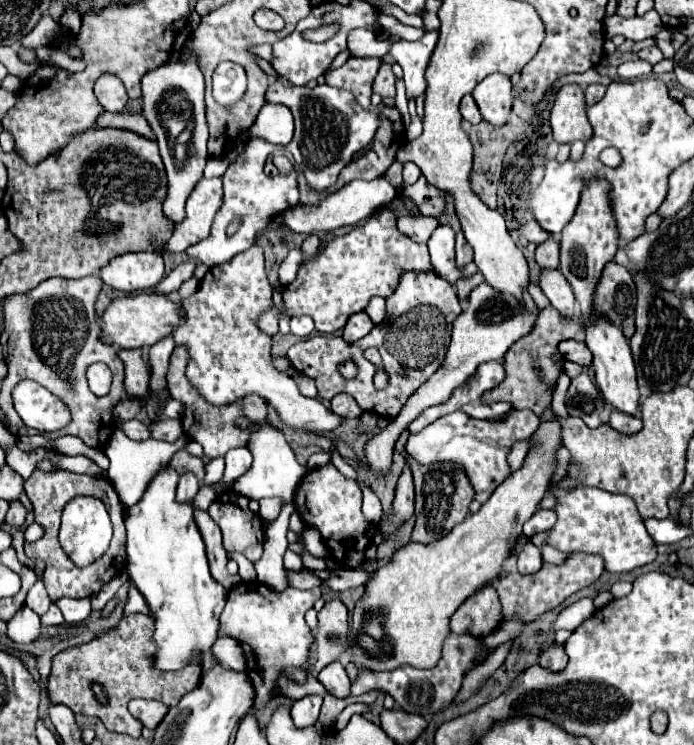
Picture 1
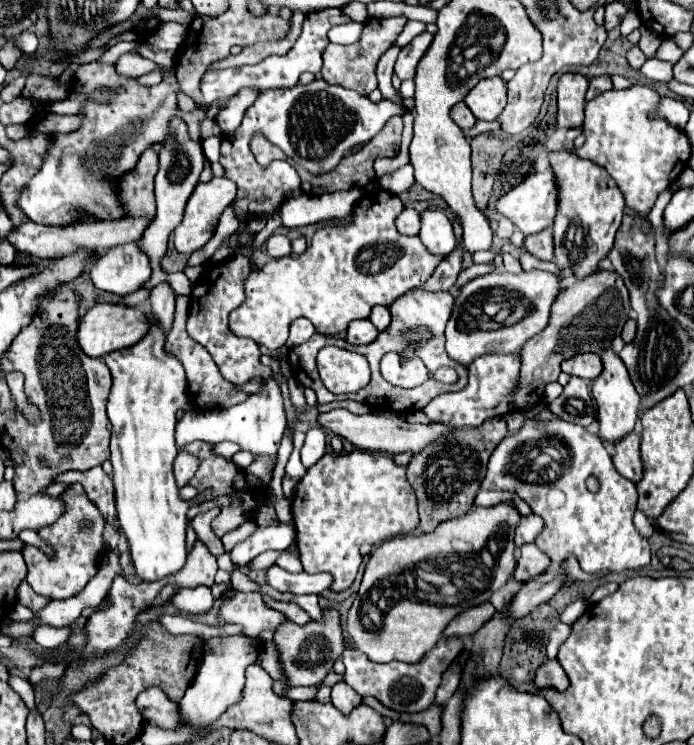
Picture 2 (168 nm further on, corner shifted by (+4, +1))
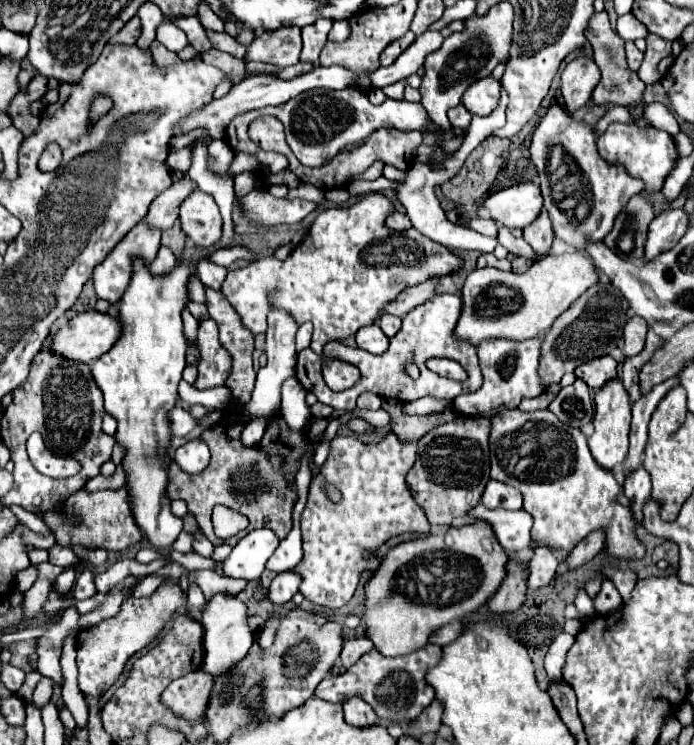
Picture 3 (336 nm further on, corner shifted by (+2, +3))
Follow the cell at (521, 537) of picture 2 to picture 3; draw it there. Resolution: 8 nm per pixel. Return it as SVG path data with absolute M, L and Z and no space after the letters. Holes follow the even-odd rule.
M479 504L467 512L467 518L469 524L483 520L493 530L503 550L512 552L510 556L515 562L528 562L532 558L533 550L527 546L531 538L529 532L533 520L529 518L529 514L525 514L525 510L505 510L505 508L489 510L483 504ZM515 550L519 551L515 552Z

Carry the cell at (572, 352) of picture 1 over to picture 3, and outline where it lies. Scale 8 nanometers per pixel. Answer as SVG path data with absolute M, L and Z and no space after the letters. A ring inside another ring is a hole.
M611 356L597 358L593 362L587 362L585 366L579 366L575 370L575 376L581 378L589 388L601 388L609 380L617 378L617 360Z

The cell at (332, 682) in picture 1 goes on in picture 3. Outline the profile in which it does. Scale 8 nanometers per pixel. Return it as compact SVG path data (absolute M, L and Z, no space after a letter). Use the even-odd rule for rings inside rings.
M349 698L349 702L343 704L343 710L345 710L345 720L351 726L371 728L371 726L381 724L381 720L373 712L373 708L367 702L363 702L361 698Z

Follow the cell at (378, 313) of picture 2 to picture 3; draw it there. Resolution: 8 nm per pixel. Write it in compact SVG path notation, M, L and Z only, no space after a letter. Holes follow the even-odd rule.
M381 318L379 328L381 328L389 338L393 338L393 336L401 330L401 318Z

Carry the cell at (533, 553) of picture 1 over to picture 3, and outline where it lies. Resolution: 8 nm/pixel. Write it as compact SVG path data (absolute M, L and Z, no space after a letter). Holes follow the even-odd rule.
M535 548L535 554L529 562L529 588L537 590L547 586L555 576L557 576L557 566L559 560L549 548Z

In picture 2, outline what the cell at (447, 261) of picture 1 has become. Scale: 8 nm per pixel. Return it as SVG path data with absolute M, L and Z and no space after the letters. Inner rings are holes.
M423 210L421 212L421 242L435 256L447 256L455 248L453 226L441 210Z

